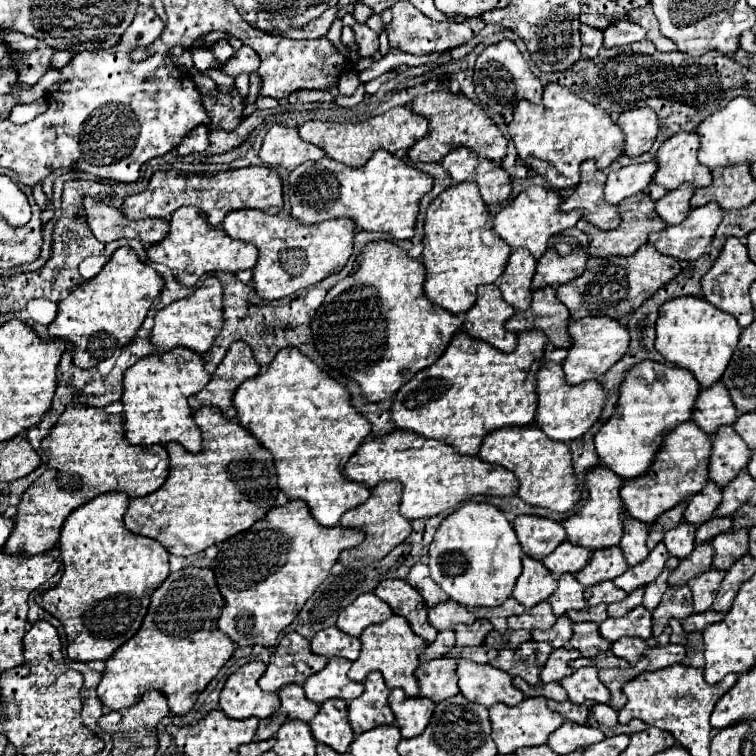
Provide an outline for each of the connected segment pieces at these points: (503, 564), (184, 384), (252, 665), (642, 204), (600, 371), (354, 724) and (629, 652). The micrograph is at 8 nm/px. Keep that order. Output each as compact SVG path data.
M467 502L439 526L429 548L429 570L435 584L463 606L495 608L503 604L521 574L521 544L505 514L493 504Z
M173 348L169 352L157 352L139 360L125 374L121 402L125 406L125 436L131 444L151 446L155 442L179 442L189 452L201 450L201 430L193 422L191 408L187 404L189 396L201 392L211 380L205 372L203 358L187 348Z
M253 660L229 676L219 698L219 706L229 718L269 718L279 710L277 692L263 692L257 684L265 668L261 660Z
M635 194L629 196L627 200L623 200L619 206L619 214L623 216L623 224L615 230L601 230L595 228L593 224L579 220L577 228L583 230L587 236L591 236L591 256L595 258L605 258L605 256L631 256L639 250L639 246L647 244L647 236L651 232L659 232L663 228L667 228L667 222L663 222L659 218L659 214L655 212L655 202L647 196L647 194Z
M591 316L591 318L575 320L569 324L569 334L573 338L573 346L569 348L569 356L563 362L565 378L569 384L581 384L591 378L601 378L613 364L617 364L625 356L629 348L627 324L607 316Z
M371 672L363 680L363 686L365 692L349 704L349 722L355 734L395 722L395 716L387 702L391 690L385 686L383 676L379 672Z
M623 638L623 640L617 640L611 648L611 652L619 658L625 658L629 664L635 664L641 656L643 656L643 650L645 648L653 648L657 646L657 640L655 638L649 638L649 640L639 640L639 638Z

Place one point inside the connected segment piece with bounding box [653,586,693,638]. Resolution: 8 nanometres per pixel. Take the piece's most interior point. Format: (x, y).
(677, 603)

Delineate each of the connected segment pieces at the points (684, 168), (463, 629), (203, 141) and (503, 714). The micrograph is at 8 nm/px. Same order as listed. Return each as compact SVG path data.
M679 132L665 140L657 152L659 170L655 174L655 184L669 190L679 188L683 182L699 186L709 186L713 182L711 170L697 160L699 136L695 132Z
M475 620L475 624L457 624L457 646L479 646L485 642L487 634L493 630L493 624L489 620Z
M205 126L193 128L193 130L183 138L183 142L177 146L177 154L179 154L179 156L187 156L187 154L203 152L203 150L209 146L207 134L209 134L209 132L207 132Z
M525 698L517 706L505 706L505 704L493 704L489 708L489 720L491 720L491 736L499 748L499 754L513 754L519 748L525 746L541 746L547 742L549 734L555 732L565 720L557 712L547 708L545 698Z

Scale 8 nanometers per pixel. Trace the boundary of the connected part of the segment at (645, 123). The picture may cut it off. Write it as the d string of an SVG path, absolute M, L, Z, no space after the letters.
M633 108L619 116L619 126L625 132L625 154L637 158L651 150L659 132L659 118L651 108Z

